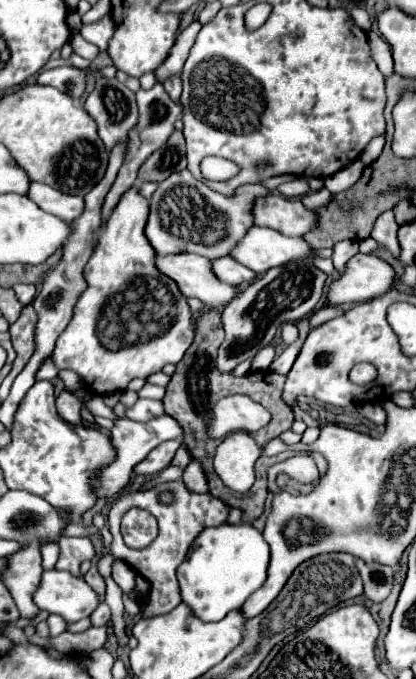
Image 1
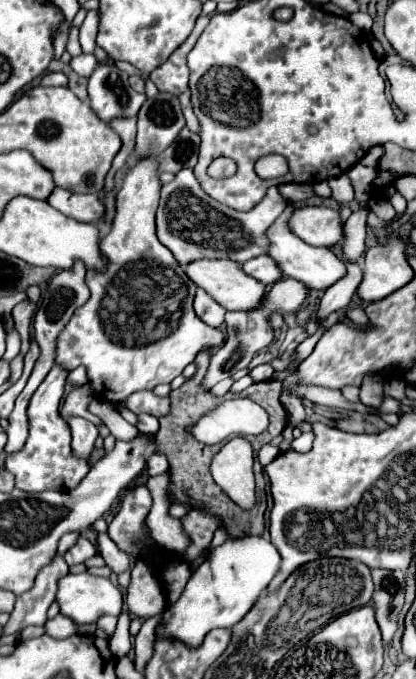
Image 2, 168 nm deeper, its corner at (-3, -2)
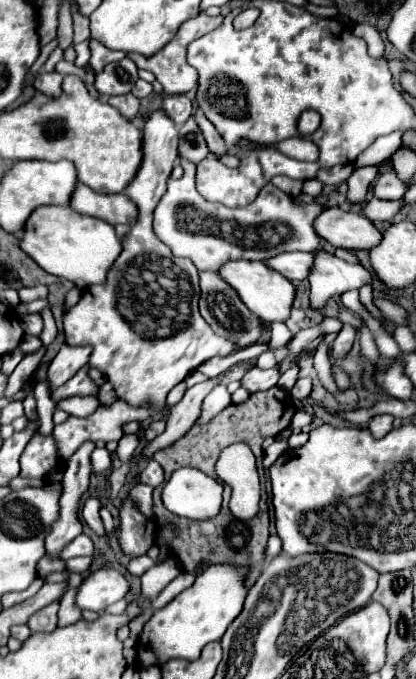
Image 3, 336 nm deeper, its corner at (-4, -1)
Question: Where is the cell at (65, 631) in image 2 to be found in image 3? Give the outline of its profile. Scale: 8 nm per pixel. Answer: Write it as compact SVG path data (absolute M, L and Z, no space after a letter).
M58 601L46 605L44 609L36 611L30 619L28 619L28 627L32 633L44 633L44 631L54 631L56 629L56 613L58 613Z

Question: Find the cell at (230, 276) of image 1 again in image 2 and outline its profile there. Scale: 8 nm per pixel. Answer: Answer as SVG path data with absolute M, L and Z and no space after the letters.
M267 256L251 258L251 260L243 262L241 268L243 268L243 272L245 272L247 276L263 282L265 286L269 286L269 284L273 284L273 282L277 282L277 280L281 278L279 268L277 268L275 262L271 262L271 258L267 258Z

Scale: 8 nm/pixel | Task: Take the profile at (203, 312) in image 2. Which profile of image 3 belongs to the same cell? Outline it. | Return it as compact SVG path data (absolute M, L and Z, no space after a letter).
M202 271L200 273L200 287L202 287L202 295L200 295L200 313L206 319L206 323L222 337L226 337L228 341L232 341L238 349L250 347L254 343L260 341L262 333L264 333L264 325L260 321L260 317L256 317L238 297L236 289L232 289L216 271Z

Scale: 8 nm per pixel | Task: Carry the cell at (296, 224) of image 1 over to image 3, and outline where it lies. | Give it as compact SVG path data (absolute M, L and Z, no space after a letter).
M330 207L314 221L322 239L348 251L370 251L382 241L378 227L360 213Z

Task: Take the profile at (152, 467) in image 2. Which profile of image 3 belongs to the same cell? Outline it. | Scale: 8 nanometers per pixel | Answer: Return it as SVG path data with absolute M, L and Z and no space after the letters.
M152 459L146 469L140 473L140 481L144 485L150 485L150 487L158 487L162 481L164 481L164 471L160 469L160 465Z

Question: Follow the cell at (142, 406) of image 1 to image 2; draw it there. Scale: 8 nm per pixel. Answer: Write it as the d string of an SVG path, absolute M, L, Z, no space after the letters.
M139 414L137 418L139 418L139 422L137 422L137 430L139 432L153 436L159 430L159 422L157 422L155 416L151 416L151 414Z

